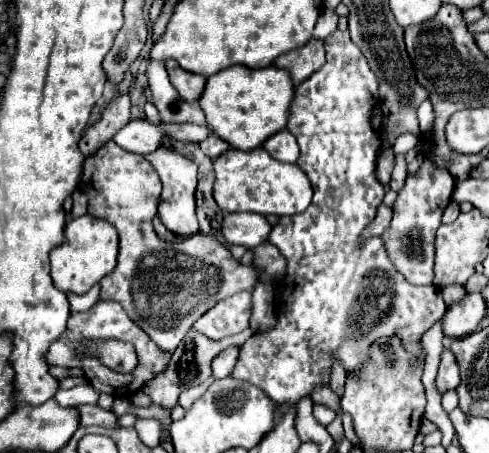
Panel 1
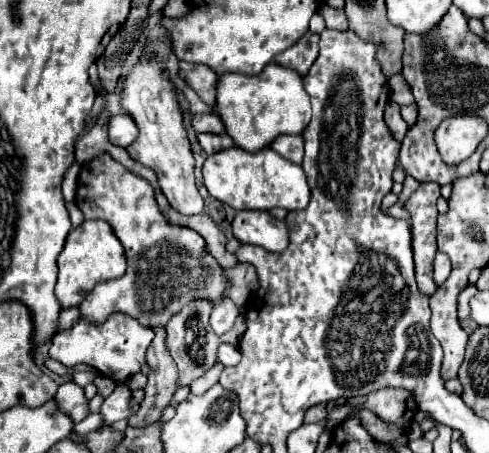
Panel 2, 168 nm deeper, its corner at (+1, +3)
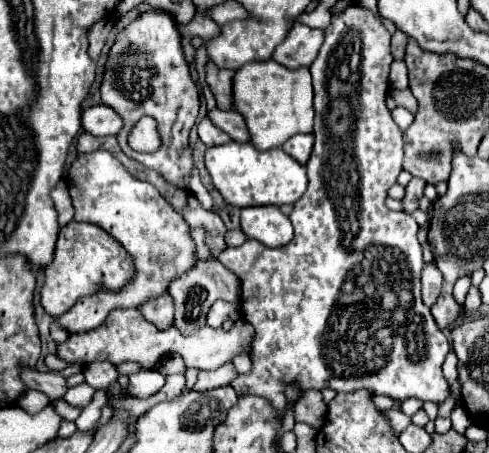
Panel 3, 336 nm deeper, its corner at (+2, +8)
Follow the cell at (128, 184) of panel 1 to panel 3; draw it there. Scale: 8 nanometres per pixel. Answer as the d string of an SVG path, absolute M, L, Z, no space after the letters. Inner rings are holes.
M96 150L78 154L72 162L66 184L76 208L74 220L92 222L104 228L126 248L136 266L134 280L130 280L126 288L120 288L118 292L106 292L106 288L102 288L102 292L78 300L70 312L58 318L58 322L70 334L98 328L114 308L140 308L146 300L156 300L168 290L172 280L188 272L188 268L194 268L198 262L186 220L182 220L182 216L170 208L170 204L150 182L134 178L110 152Z

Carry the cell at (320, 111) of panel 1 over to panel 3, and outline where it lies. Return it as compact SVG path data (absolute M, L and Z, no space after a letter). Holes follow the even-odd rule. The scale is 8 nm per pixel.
M350 4L340 16L332 16L332 24L324 30L324 44L320 48L320 54L310 66L312 74L312 86L314 86L314 148L310 154L310 160L306 164L308 170L308 190L304 196L294 204L294 210L290 214L292 226L294 226L294 238L282 246L282 248L266 248L258 240L246 240L238 248L226 248L218 260L236 276L242 280L242 316L248 324L254 326L254 338L250 344L250 360L252 370L248 374L238 374L230 386L238 392L238 396L262 396L268 398L276 416L282 418L284 410L288 406L288 396L284 394L288 386L294 386L298 392L298 398L302 398L308 390L322 390L332 388L334 392L356 392L362 388L370 388L376 394L390 396L394 400L408 400L418 398L422 402L434 402L440 406L448 396L448 384L442 376L442 364L446 354L450 352L450 344L442 330L436 326L430 308L420 298L420 270L424 266L422 260L422 246L418 242L418 224L416 220L406 212L394 212L386 208L386 190L396 184L398 174L402 172L402 130L394 124L390 110L386 108L386 92L389 92L389 73L392 64L390 49L391 34L384 28L384 24L366 8Z

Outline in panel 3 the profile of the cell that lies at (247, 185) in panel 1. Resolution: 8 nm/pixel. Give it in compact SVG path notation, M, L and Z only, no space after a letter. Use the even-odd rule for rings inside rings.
M230 140L230 144L214 146L206 150L206 170L210 172L214 188L222 198L238 208L244 206L282 206L294 204L306 192L306 168L298 164L280 148L258 152L252 144L242 144Z

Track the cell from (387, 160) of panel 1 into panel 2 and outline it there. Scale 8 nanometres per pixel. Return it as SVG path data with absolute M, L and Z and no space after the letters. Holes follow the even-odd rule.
M389 103L384 112L384 120L392 135L397 139L404 139L405 131L407 131L407 123L403 121L401 113L399 113L399 105L397 103Z

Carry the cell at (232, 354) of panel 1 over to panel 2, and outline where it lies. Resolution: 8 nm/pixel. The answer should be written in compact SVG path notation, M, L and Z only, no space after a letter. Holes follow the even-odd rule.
M223 343L217 353L217 359L224 366L237 365L241 360L241 353L239 348L233 344Z

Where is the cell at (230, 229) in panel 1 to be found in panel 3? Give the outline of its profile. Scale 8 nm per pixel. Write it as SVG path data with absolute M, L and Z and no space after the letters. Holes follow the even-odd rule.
M252 206L242 208L240 228L246 238L254 238L268 248L280 248L292 240L290 218L278 206Z

